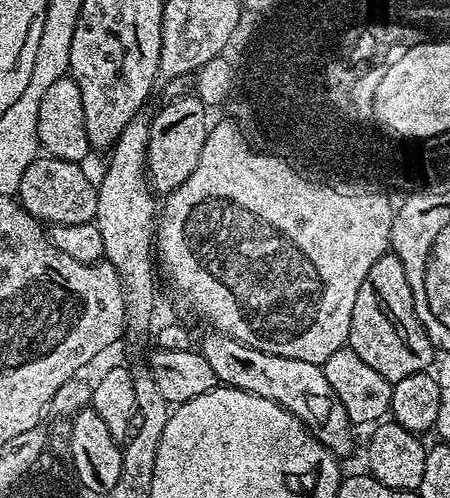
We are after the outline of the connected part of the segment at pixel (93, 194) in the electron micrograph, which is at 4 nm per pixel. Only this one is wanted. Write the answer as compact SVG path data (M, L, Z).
M46 154L29 162L29 166L25 166L25 174L21 174L17 193L23 211L47 226L92 223L97 214L99 189L96 181L94 179L91 181L81 169L79 164Z

